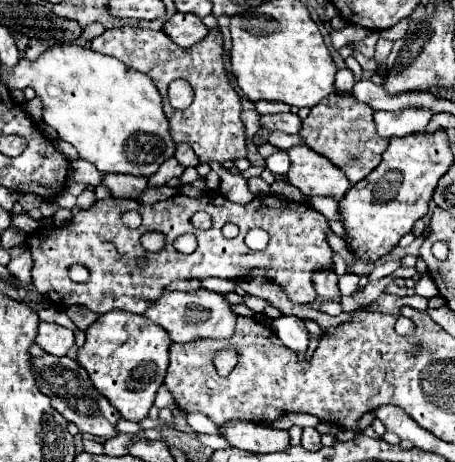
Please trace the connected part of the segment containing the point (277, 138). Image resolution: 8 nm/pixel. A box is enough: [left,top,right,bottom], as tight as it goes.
[268,132,304,150]

